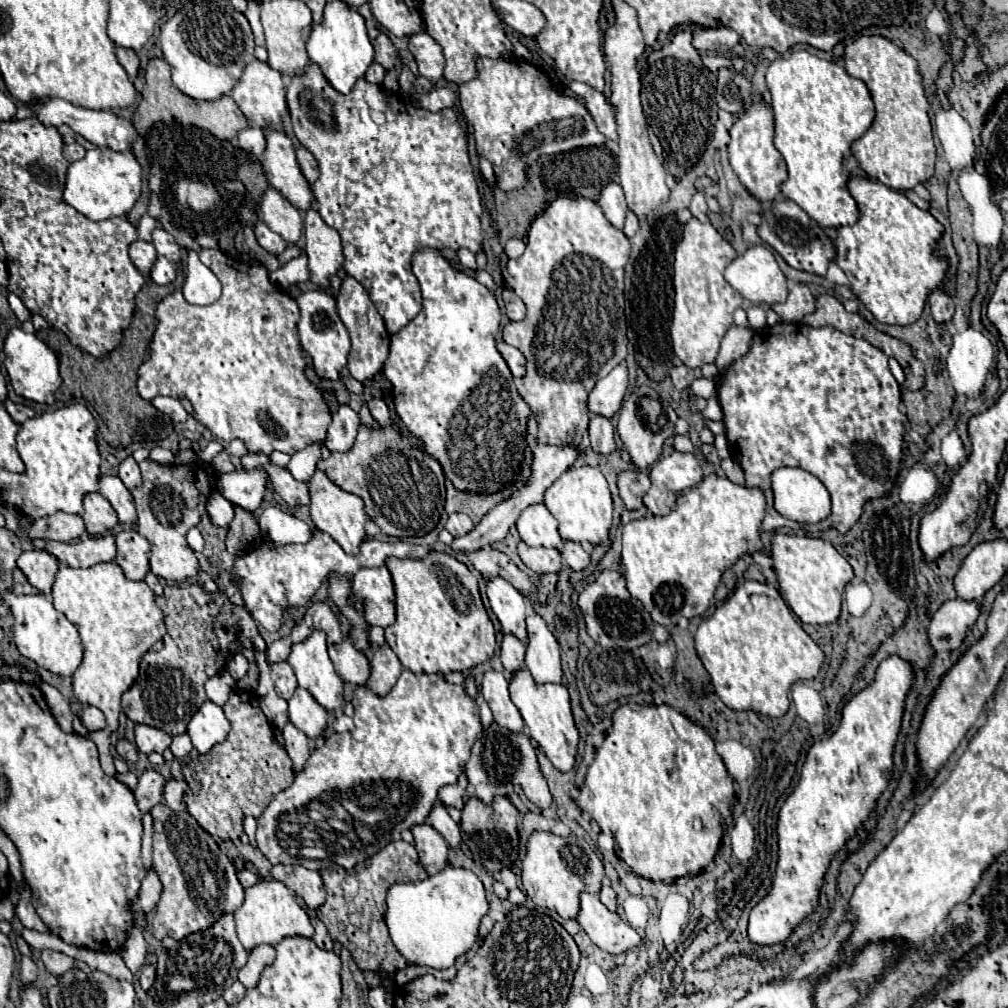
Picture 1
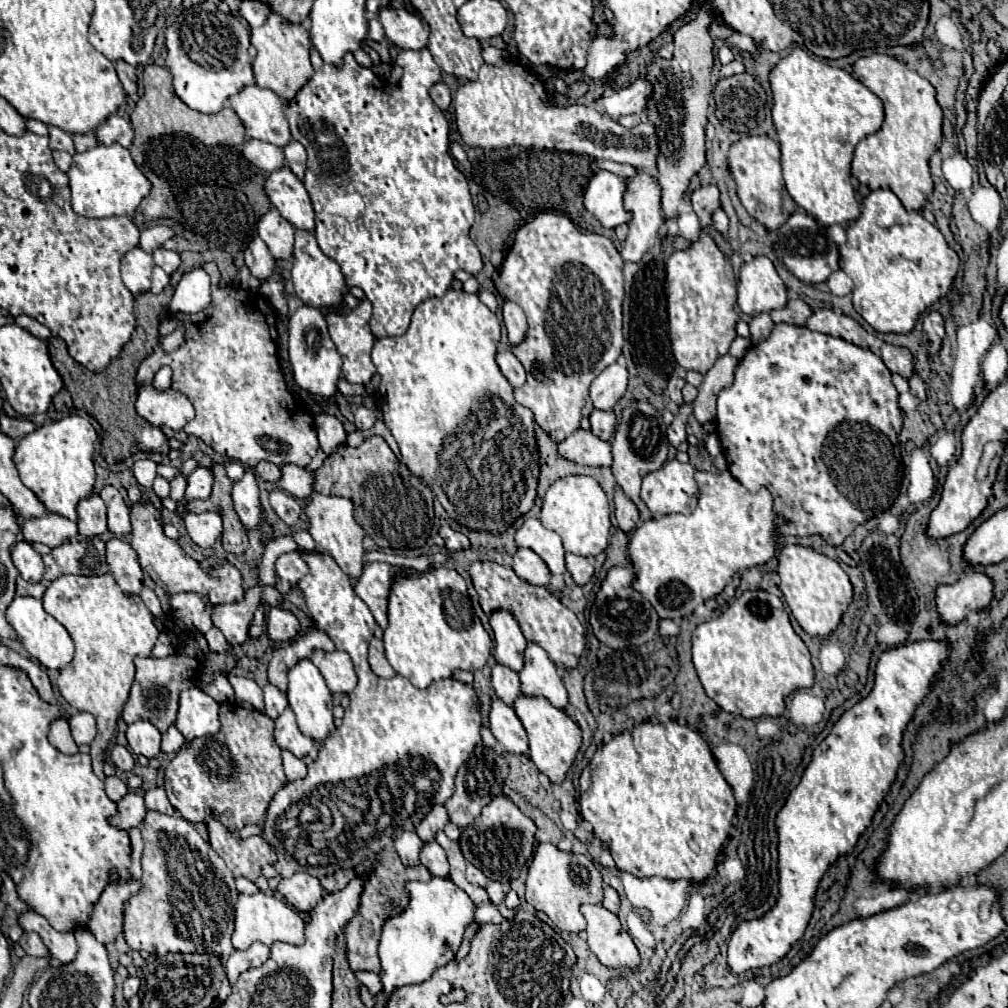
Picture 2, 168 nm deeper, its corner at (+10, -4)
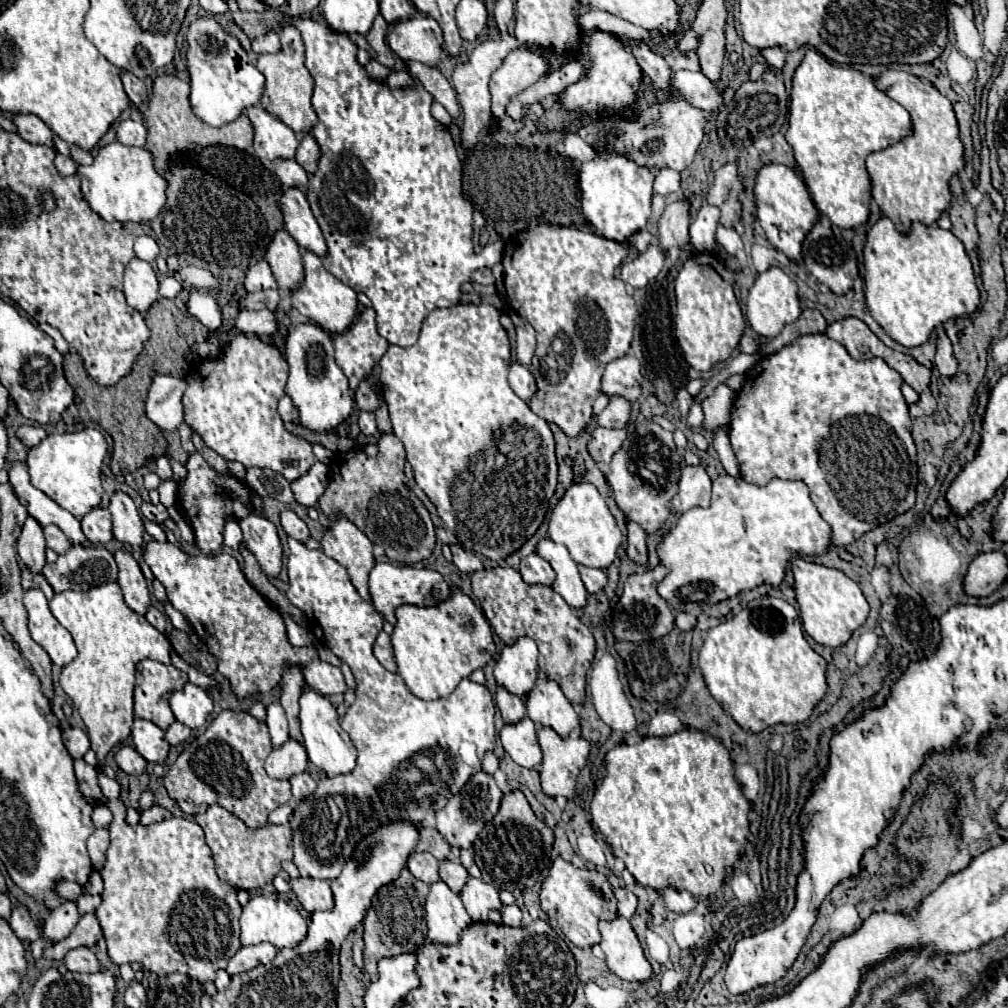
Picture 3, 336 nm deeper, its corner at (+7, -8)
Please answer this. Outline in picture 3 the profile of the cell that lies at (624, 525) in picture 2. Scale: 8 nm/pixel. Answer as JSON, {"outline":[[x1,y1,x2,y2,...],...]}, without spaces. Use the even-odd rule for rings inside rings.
{"outline":[[628,521,626,527,628,527,628,547,626,547,628,557,638,565,646,565,646,561,648,561,646,531,634,521]]}

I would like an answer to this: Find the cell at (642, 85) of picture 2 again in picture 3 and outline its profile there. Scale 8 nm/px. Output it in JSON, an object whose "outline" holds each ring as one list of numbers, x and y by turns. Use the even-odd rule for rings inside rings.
{"outline":[[674,71,668,91,672,97,686,99,688,103,694,103,694,107,702,107,706,111,714,111,722,103,722,95,716,91,716,83,710,83,702,73]]}

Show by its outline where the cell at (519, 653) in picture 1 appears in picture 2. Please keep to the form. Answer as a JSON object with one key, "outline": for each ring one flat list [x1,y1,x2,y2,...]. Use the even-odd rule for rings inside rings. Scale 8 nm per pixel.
{"outline":[[495,665,493,667,493,675,491,675,491,683,493,683,493,689,495,689,495,695,507,703,507,705,513,705,515,699,521,695,521,683,519,683,519,675,515,671,511,671,509,667,503,667,503,665]]}

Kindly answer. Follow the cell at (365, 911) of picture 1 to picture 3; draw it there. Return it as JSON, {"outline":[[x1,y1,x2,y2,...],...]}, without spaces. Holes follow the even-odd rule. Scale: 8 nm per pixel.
{"outline":[[406,867,400,877,378,889,374,895,370,909,364,917,364,973,368,973,370,981,378,979,376,963,380,957,392,957,406,951,414,951,426,933,424,923,424,901,430,891,430,885,418,881]]}

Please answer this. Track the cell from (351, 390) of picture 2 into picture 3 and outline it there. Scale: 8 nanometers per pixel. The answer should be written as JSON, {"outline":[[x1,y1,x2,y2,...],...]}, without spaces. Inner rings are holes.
{"outline":[[364,379,358,389,354,391,354,399,356,399,356,405,362,409,362,411,376,411,380,407,380,399,378,395,370,389,368,381]]}

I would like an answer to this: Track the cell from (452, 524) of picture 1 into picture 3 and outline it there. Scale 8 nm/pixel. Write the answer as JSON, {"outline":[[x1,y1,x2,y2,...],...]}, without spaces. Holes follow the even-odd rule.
{"outline":[[450,545,450,549,452,549,452,555,454,555,454,565,460,571,472,573,472,571,480,571,482,569,482,561,474,553,462,549,460,545]]}

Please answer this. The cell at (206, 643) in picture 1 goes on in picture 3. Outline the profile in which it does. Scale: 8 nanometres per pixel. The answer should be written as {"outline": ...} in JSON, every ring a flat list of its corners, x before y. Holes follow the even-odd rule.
{"outline":[[144,659,136,665,134,717,168,729,176,719,170,709,170,695,188,683,188,675,176,667]]}

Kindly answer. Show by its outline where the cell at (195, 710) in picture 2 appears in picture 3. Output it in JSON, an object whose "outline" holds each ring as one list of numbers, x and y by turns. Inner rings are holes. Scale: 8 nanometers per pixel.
{"outline":[[186,683,184,689,176,691,170,697,170,707,174,711,174,717,190,729,206,725,208,715,214,711,212,697,192,683]]}

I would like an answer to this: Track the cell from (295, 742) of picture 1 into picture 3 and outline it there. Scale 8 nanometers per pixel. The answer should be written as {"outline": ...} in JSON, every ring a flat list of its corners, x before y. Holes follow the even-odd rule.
{"outline":[[306,771,298,773,298,775,292,775,290,783,292,783,292,795,296,797,296,801,304,799,306,795,314,793,314,789,316,789,316,781]]}

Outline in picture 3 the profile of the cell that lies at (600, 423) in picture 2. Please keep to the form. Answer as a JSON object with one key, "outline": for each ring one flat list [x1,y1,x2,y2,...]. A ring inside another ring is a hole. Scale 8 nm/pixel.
{"outline":[[612,397,608,407,598,415,598,425,622,429,628,425,628,419,630,419,630,403,624,397]]}

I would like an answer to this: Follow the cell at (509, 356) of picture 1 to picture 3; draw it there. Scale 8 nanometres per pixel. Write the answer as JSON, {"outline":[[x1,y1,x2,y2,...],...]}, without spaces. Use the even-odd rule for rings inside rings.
{"outline":[[514,361,514,363,510,365,508,383,510,383,510,387,514,389,514,393,516,393,520,399,524,399,524,401,528,401,528,399,534,395,534,391,536,391,536,383,534,383,534,377,532,377,530,369,524,367,524,365,520,365,518,361]]}

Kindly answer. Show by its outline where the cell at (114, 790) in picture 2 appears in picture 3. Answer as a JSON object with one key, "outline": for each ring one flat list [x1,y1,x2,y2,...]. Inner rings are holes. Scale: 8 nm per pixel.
{"outline":[[120,798,106,801,106,805,114,815,110,825,112,845,106,853,102,905,96,909,96,917,102,925,112,963,142,963,158,975,180,971,200,983,214,981,216,971,226,969,228,961,242,947,238,941,242,907,236,899,236,889,216,875,212,851,204,841,202,827,186,817,164,819,148,827,140,823,130,825,126,823,126,808]]}

